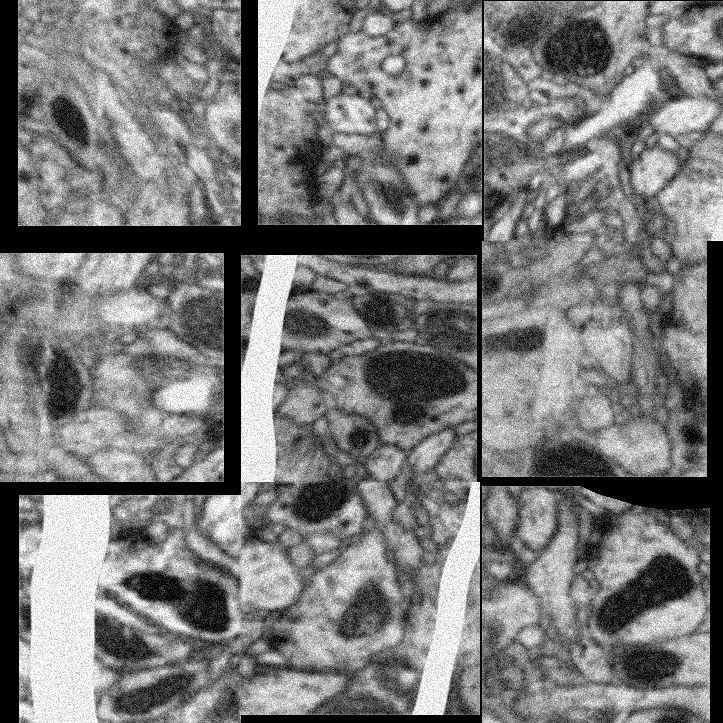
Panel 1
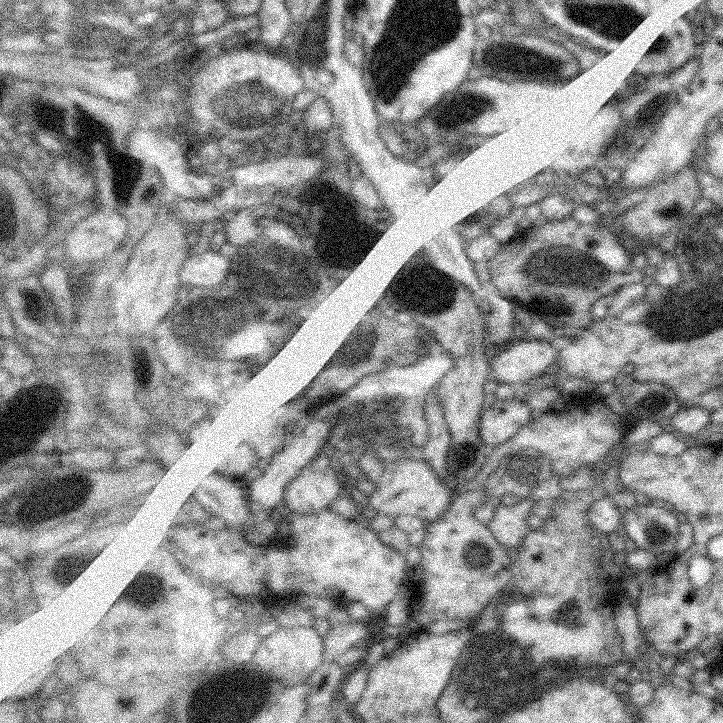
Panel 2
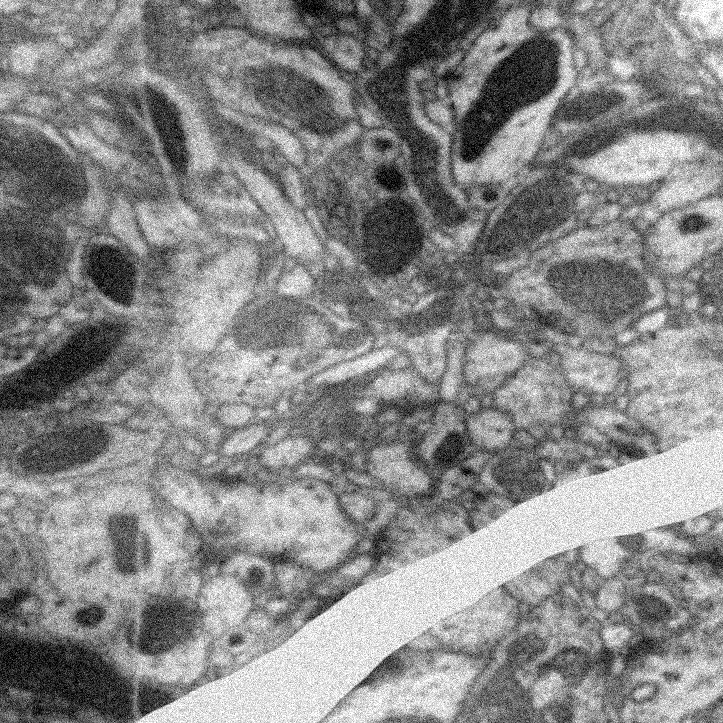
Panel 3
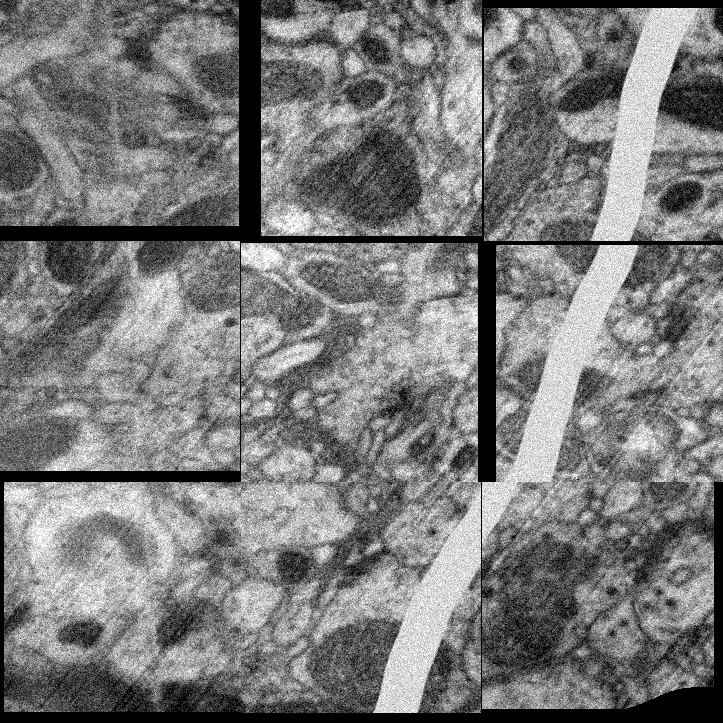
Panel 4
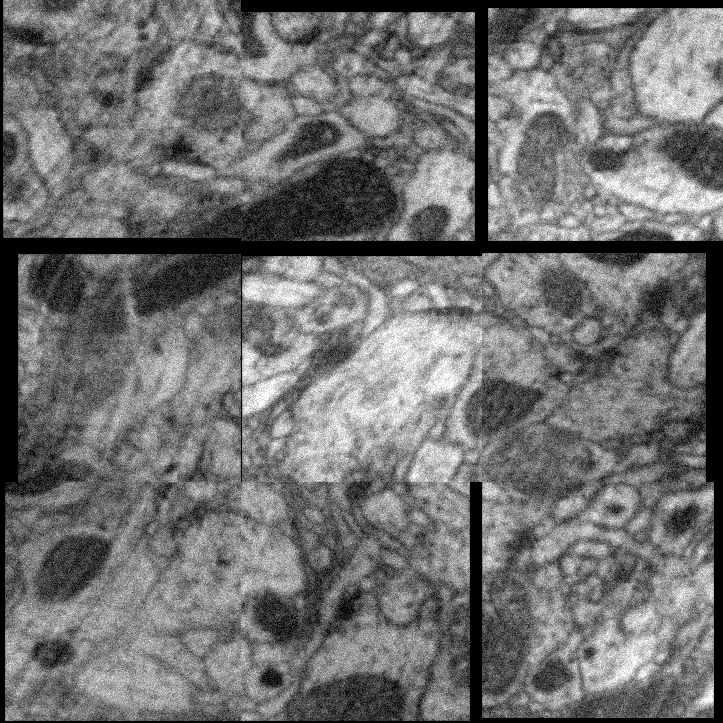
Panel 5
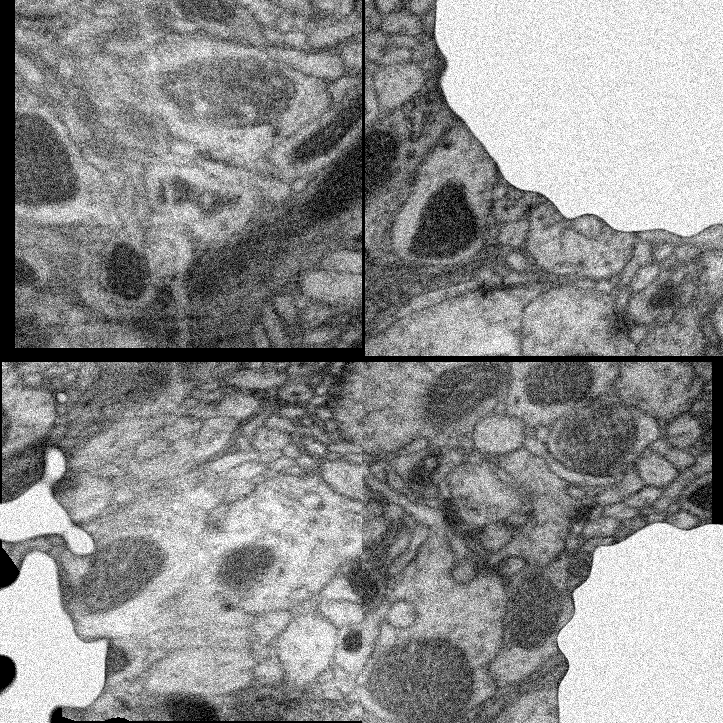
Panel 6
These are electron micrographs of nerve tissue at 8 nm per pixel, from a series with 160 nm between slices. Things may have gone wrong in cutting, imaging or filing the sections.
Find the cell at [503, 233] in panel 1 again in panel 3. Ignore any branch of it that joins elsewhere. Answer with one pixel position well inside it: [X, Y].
[245, 441]

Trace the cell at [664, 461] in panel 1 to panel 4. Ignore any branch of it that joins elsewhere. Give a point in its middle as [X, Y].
[248, 608]

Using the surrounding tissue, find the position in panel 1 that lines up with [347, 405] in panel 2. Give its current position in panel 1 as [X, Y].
[527, 204]

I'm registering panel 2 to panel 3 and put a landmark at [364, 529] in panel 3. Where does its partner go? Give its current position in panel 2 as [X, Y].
[396, 569]

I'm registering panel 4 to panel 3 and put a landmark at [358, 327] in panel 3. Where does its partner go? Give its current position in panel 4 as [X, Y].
[323, 295]

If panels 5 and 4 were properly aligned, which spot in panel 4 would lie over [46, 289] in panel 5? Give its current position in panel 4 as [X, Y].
[60, 254]

